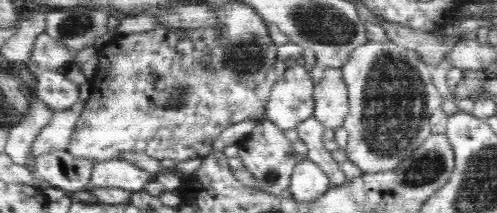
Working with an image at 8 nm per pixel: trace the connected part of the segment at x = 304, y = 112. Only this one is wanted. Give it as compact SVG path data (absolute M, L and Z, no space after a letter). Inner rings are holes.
M304 65L289 67L272 87L266 104L265 117L272 121L283 132L296 130L302 121L313 117L315 101L313 98L315 84Z

